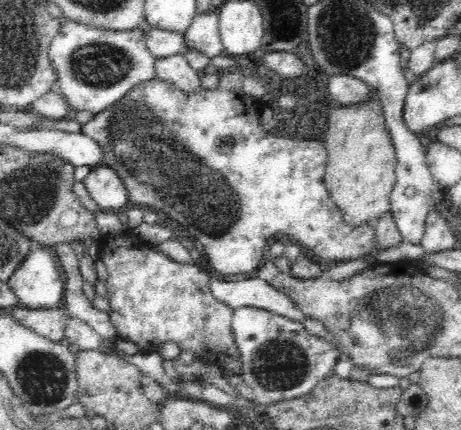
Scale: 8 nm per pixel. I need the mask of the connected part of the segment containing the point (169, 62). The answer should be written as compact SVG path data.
M184 54L157 59L154 67L158 79L170 82L179 90L192 93L201 86L198 71L191 68Z

